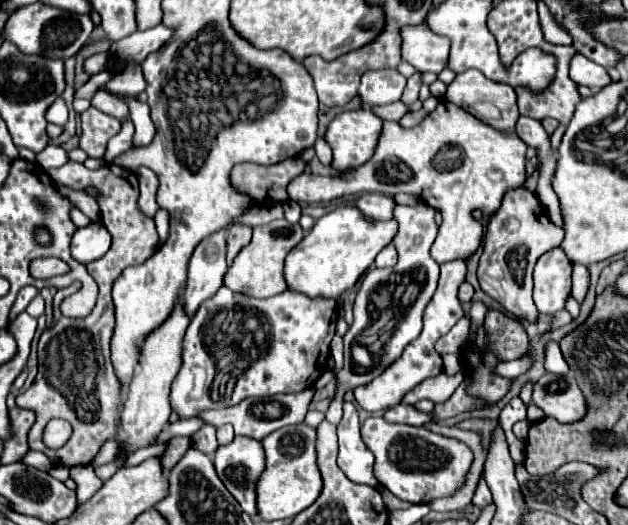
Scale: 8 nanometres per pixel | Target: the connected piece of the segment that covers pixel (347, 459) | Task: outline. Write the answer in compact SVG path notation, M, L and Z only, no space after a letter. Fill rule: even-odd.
M344 403L344 415L338 423L338 443L338 467L344 471L344 475L354 483L376 487L378 481L372 473L374 455L360 439L358 413L352 403Z

